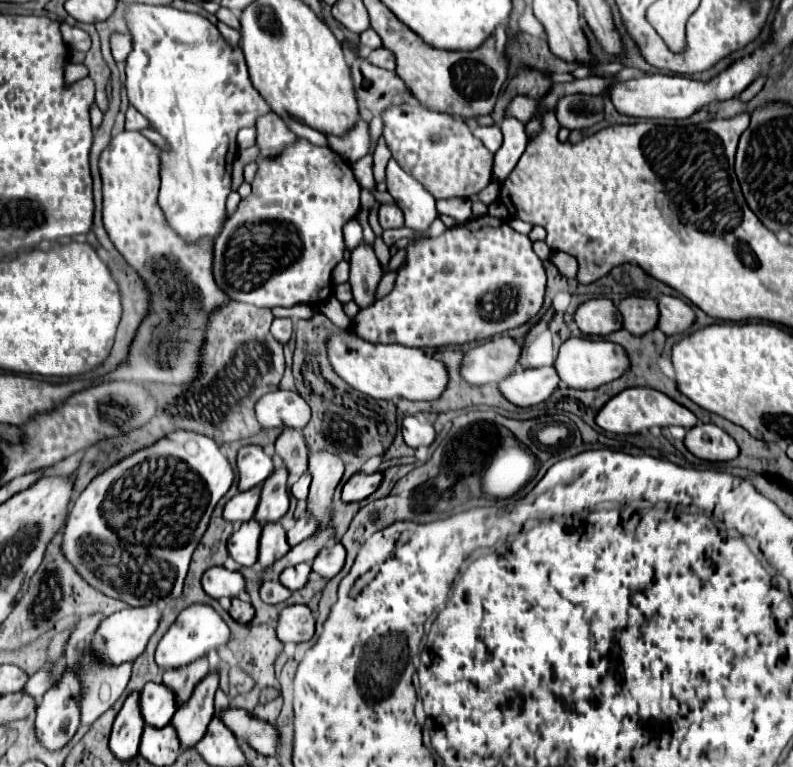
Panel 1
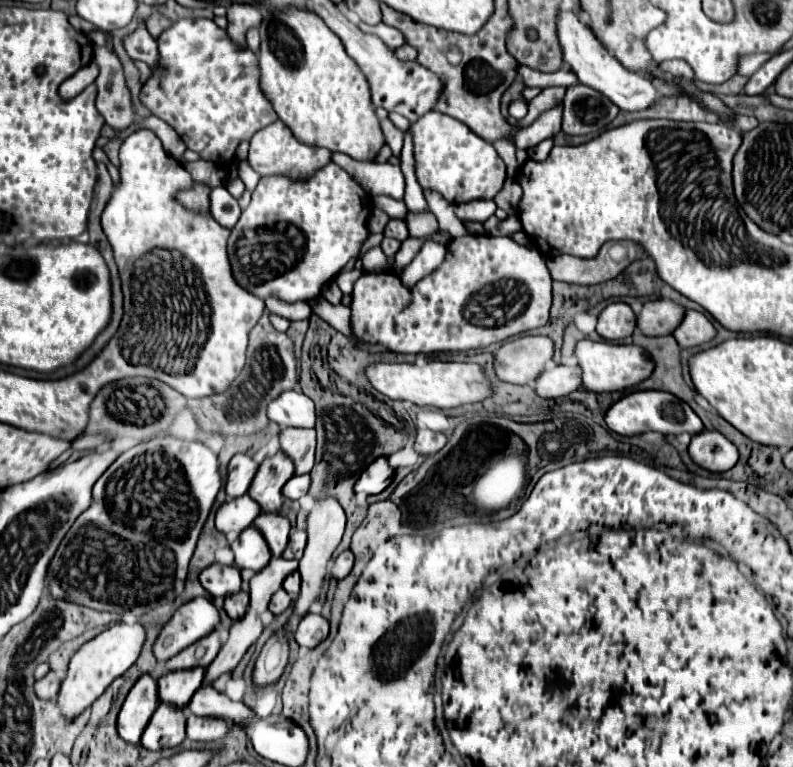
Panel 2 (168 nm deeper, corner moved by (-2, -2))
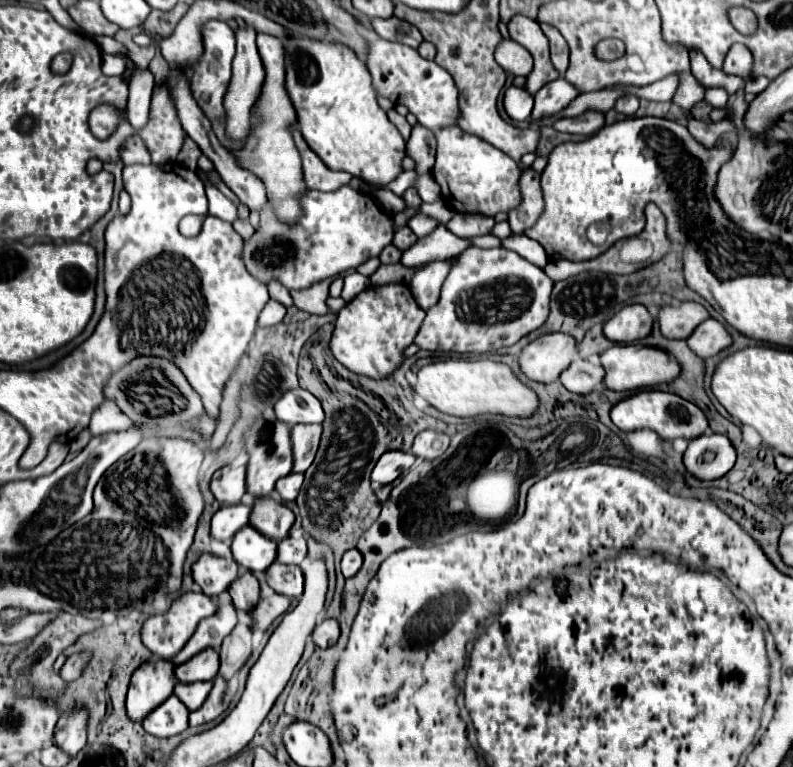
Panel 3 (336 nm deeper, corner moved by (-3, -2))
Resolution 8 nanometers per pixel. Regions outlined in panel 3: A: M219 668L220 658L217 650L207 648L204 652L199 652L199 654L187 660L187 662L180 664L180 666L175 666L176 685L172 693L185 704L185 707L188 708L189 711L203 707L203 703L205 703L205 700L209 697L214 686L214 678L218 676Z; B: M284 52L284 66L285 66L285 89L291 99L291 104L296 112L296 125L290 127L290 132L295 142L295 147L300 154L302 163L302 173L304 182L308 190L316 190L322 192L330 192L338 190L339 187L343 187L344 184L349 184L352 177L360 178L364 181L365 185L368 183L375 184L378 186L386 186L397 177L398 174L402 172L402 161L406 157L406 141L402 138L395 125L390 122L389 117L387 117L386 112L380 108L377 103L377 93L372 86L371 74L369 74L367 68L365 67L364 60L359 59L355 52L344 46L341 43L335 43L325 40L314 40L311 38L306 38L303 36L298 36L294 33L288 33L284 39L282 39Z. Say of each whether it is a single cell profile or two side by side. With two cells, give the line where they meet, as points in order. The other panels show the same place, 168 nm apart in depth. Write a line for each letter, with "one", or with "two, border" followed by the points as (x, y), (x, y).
A: two, border (213, 681), (198, 680), (191, 683), (176, 683)
B: two, border (296, 125), (304, 141), (328, 166), (333, 170), (346, 171), (351, 177)

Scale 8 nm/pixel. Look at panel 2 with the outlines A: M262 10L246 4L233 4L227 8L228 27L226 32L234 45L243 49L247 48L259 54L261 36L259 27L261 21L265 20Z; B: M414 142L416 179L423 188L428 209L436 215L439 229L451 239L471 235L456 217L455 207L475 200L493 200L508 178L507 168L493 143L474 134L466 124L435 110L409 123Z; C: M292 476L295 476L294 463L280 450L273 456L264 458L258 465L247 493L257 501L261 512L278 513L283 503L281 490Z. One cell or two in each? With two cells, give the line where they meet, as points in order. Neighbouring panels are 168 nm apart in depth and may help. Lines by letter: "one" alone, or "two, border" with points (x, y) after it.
A: two, border (257, 28), (253, 27), (245, 35), (247, 46)
B: two, border (423, 189), (434, 189), (454, 207)
C: one

